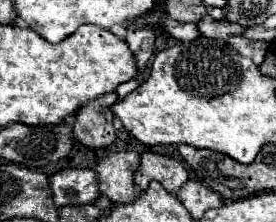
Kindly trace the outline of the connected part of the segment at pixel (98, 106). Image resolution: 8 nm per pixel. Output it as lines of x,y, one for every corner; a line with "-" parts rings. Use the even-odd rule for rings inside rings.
104,93
82,105
74,115
74,137
86,147
108,147
116,139
114,115
110,107
116,103
116,93

